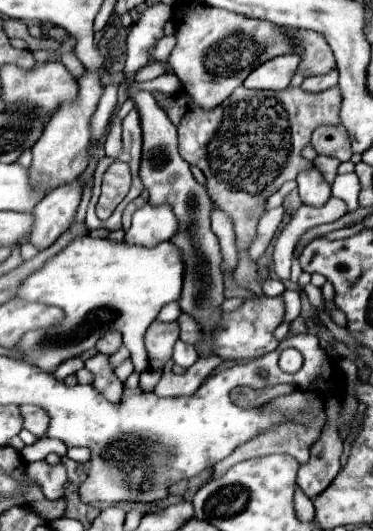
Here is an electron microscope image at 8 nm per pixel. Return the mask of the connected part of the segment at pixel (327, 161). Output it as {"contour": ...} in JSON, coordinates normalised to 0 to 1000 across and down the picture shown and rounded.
{"contour":[[[847,294],[842,298],[842,313],[869,328],[874,343],[895,343],[895,331],[901,331],[901,316],[912,313],[912,301],[901,298],[885,298],[885,294]]]}

